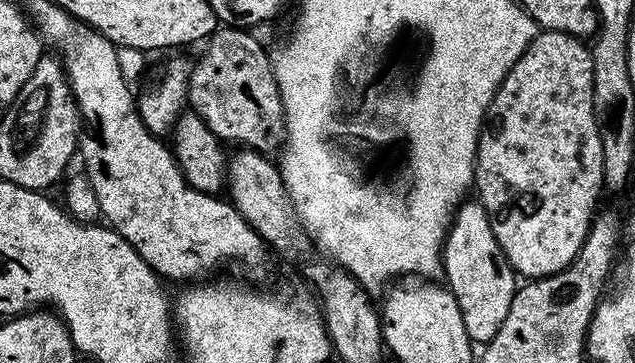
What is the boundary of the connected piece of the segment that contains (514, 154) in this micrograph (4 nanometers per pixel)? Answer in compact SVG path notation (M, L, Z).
M538 31L537 39L530 44L528 50L518 58L512 71L505 76L505 81L493 95L491 115L487 127L482 131L477 146L477 167L475 169L475 192L478 192L479 203L485 208L487 218L491 222L491 230L495 230L495 238L509 259L514 273L521 278L550 276L562 272L568 264L572 264L581 253L589 228L602 203L601 192L605 188L605 170L603 168L603 142L599 138L599 126L595 118L593 105L593 53L590 45L582 37L563 34L562 32Z

